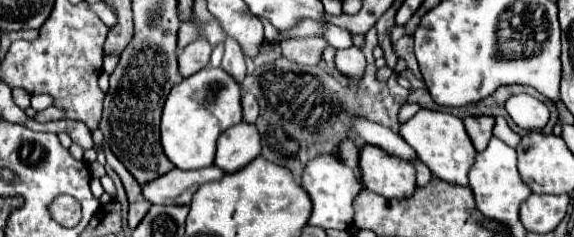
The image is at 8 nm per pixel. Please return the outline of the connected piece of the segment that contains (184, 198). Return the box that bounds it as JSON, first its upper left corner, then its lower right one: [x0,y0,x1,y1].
[142,166,224,204]

